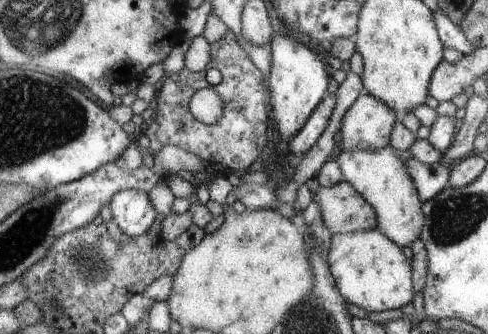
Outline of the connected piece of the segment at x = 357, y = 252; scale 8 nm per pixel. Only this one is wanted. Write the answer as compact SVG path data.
M378 229L353 234L334 233L326 261L339 294L347 304L366 312L384 312L412 303L413 264L401 253L401 247Z

